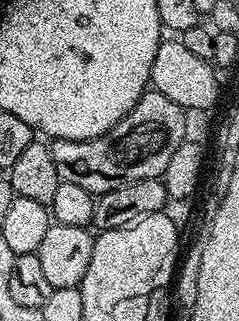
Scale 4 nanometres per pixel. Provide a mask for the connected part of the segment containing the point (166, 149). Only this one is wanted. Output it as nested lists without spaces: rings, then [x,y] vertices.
[[[151,88],[109,132],[80,142],[57,138],[50,143],[50,148],[59,179],[77,184],[98,196],[133,180],[163,175],[173,152],[177,152],[188,134],[183,107],[173,104],[169,96],[161,96],[161,92]]]

